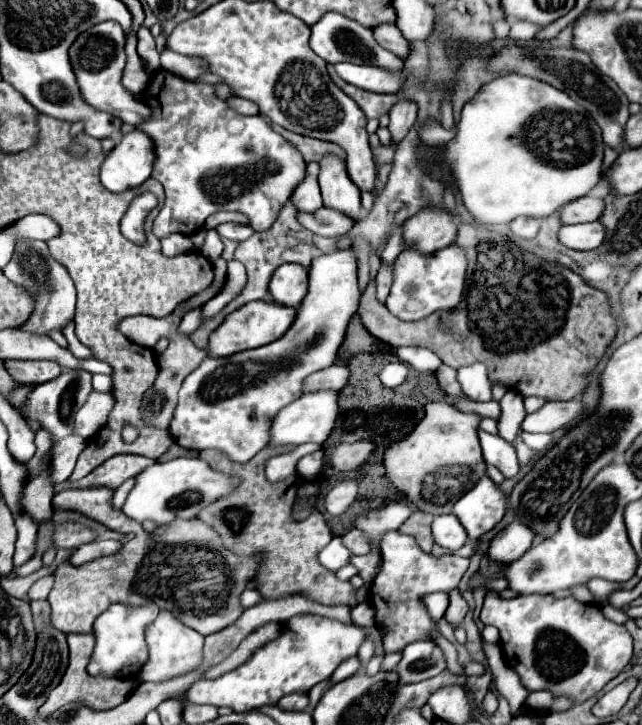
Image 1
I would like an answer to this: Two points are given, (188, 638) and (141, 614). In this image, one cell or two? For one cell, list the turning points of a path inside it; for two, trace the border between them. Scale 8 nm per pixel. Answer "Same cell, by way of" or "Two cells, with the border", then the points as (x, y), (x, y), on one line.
Two cells, with the border (138, 678), (139, 671), (147, 663), (148, 659), (148, 647), (145, 641), (144, 630), (148, 624), (151, 624), (157, 618), (159, 609)

